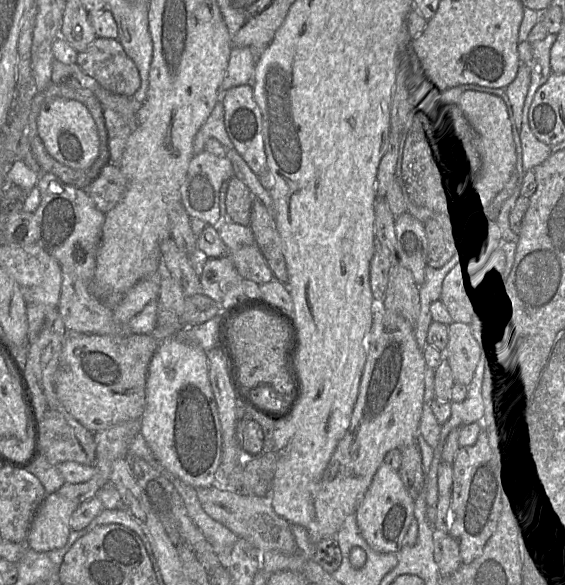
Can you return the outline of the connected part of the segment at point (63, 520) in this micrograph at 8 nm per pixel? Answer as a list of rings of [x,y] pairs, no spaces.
[[[59,493],[46,495],[31,523],[24,544],[37,552],[62,548],[70,534],[70,518],[81,502]]]

